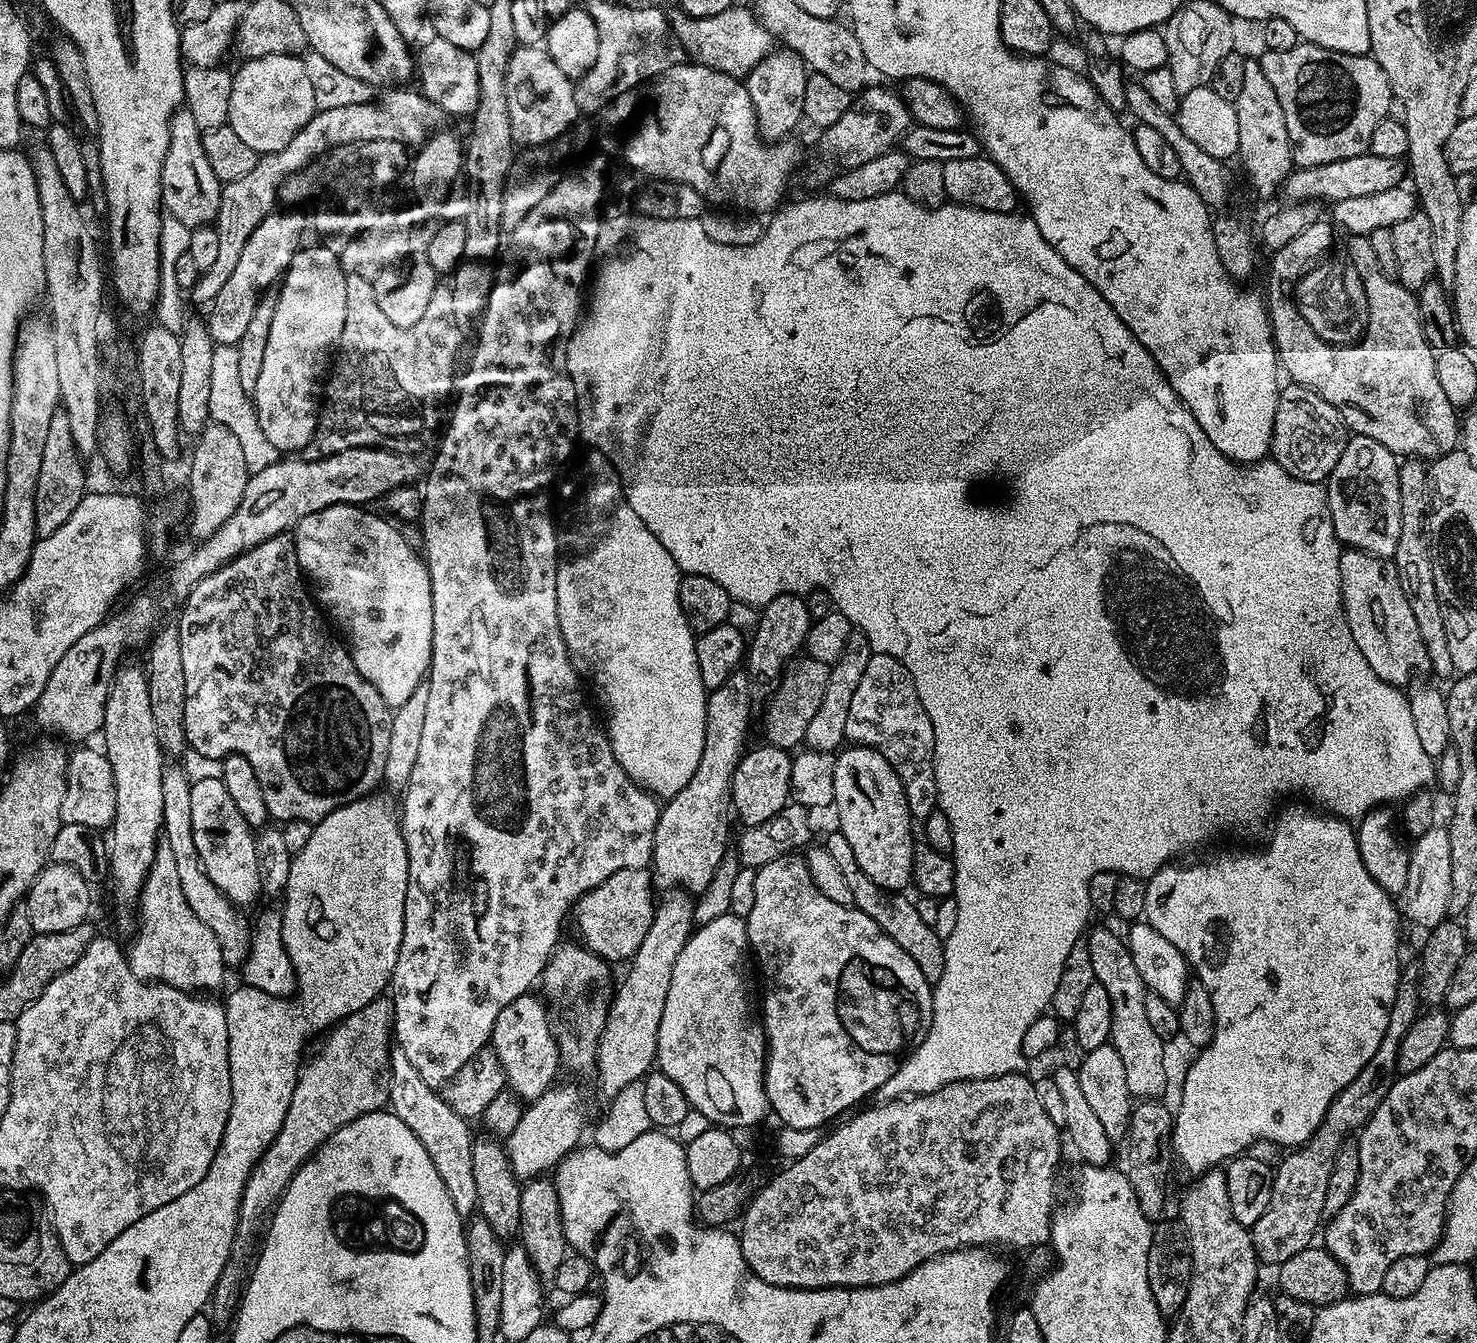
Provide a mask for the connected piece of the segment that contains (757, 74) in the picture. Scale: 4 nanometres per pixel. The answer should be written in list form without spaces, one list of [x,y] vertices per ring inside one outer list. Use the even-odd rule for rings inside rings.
[[[780,48],[778,52],[768,53],[745,77],[747,92],[755,106],[760,136],[766,142],[777,143],[787,139],[798,122],[801,123],[809,75],[808,67],[799,53]]]

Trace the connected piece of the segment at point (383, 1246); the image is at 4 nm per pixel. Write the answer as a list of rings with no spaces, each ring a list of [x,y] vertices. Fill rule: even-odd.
[[[344,1188],[344,1192],[336,1192],[336,1196],[328,1200],[328,1232],[332,1232],[332,1240],[336,1240],[336,1244],[352,1248],[352,1256],[401,1256],[404,1252],[416,1252],[426,1246],[426,1226],[424,1220],[420,1220],[420,1212],[412,1212],[412,1208],[408,1208],[400,1196],[392,1196],[392,1192],[356,1192],[356,1188]]]

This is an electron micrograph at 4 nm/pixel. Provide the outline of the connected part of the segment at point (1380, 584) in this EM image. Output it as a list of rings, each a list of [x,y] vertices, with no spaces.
[[[1349,547],[1341,551],[1340,593],[1344,599],[1348,628],[1370,662],[1371,671],[1387,684],[1407,685],[1413,679],[1412,672],[1428,664],[1428,654],[1422,634],[1418,632],[1418,618],[1414,618],[1414,610],[1410,610],[1395,563],[1358,548]]]

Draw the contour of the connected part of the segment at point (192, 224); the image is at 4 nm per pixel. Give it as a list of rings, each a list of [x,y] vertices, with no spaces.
[[[187,110],[174,112],[170,122],[170,144],[160,171],[160,195],[167,215],[191,230],[211,225],[218,214],[221,187],[206,158],[202,129],[194,122],[194,114]]]

